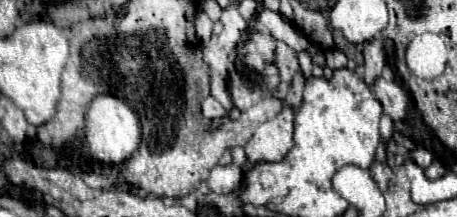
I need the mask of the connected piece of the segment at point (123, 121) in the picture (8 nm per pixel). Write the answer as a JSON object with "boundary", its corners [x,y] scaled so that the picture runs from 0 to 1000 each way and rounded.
{"boundary":[[[219,433],[201,461],[188,516],[188,581],[184,581],[184,645],[179,645],[179,682],[190,719],[223,756],[263,765],[289,719],[289,700],[302,691],[306,636],[311,636],[306,553],[276,470],[241,433]]]}

